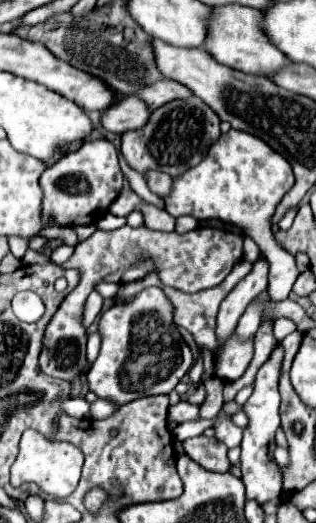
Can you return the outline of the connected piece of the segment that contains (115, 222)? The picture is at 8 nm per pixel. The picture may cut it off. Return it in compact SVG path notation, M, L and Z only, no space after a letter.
M108 212L102 220L96 222L96 228L100 228L100 230L112 230L112 228L118 228L118 226L124 226L124 224L126 224L124 218L118 218L118 216L114 216L114 214Z

